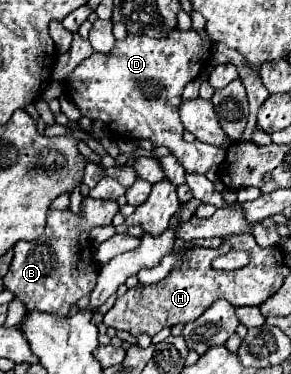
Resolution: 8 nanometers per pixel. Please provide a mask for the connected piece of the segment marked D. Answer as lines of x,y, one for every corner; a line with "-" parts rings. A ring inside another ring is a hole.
175,27
167,37
159,39
127,33
123,41
115,41
111,53
93,53
87,57
87,61
83,61
71,77
63,81
63,85
85,117
103,121
117,137
149,139
157,145
165,145
179,159
185,171
205,175
221,165
225,151
201,141
183,141
179,105
183,87
199,77
211,51
213,41
209,35
201,37
195,29
181,31

